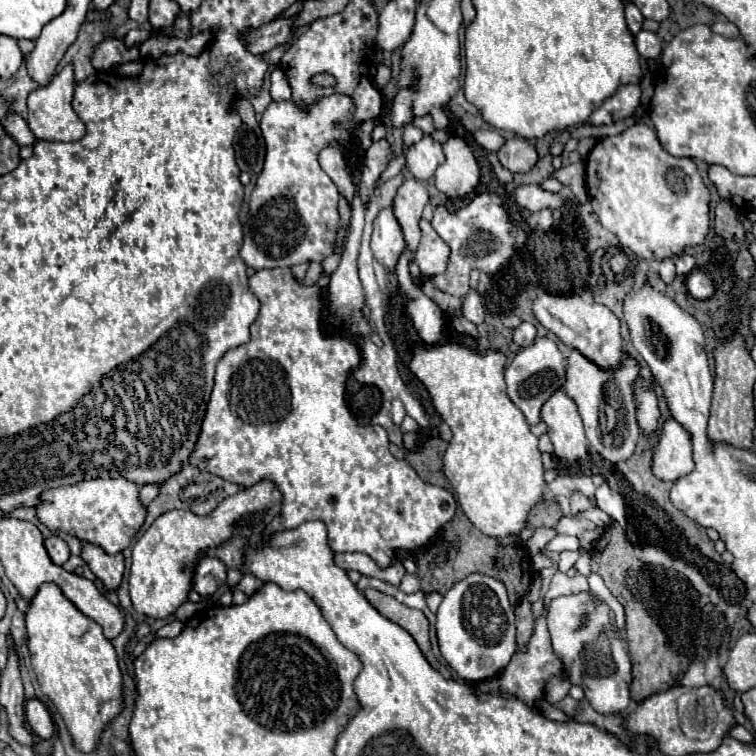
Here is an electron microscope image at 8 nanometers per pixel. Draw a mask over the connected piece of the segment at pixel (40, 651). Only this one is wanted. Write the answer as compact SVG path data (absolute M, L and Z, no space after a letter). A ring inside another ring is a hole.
M43 584L35 598L29 602L29 612L25 618L29 634L29 654L43 694L53 702L65 726L73 738L73 746L79 752L95 752L105 726L123 710L123 676L119 670L119 660L113 644L103 636L101 626L81 614L55 584Z

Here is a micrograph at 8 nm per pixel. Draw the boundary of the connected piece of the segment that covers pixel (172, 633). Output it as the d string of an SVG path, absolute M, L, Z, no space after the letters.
M173 620L173 622L169 622L167 626L163 626L159 632L155 632L155 636L157 638L175 638L181 630L183 630L183 622L179 622L179 620Z

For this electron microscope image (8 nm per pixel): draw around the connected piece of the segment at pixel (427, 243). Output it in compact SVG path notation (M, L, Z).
M422 219L419 222L419 228L421 228L421 242L417 250L413 252L413 262L419 266L423 276L445 272L449 246L437 236L437 232L431 228L429 221Z

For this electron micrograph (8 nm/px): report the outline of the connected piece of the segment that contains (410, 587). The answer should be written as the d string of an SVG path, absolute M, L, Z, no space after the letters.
M406 574L401 580L401 584L397 586L401 592L405 592L405 594L411 594L411 592L417 592L421 590L420 580L416 575L408 575Z

